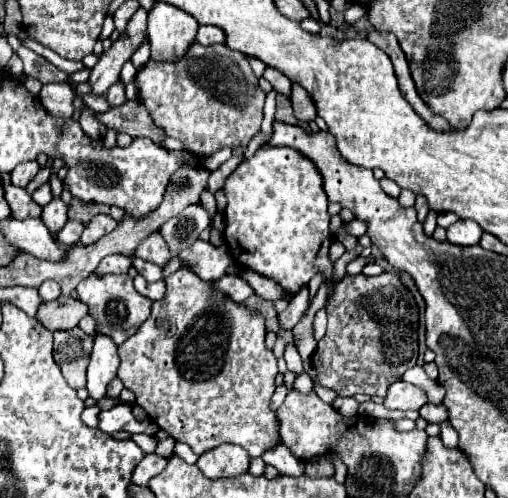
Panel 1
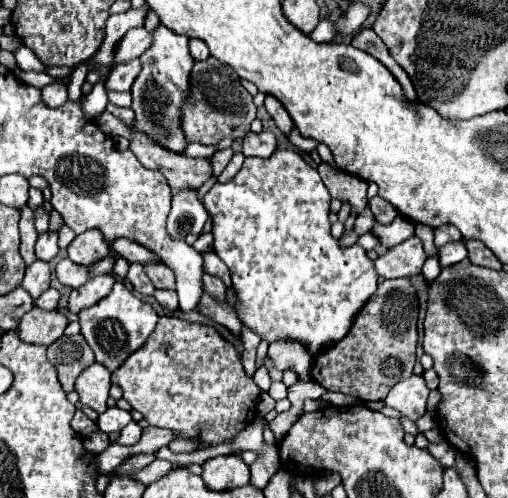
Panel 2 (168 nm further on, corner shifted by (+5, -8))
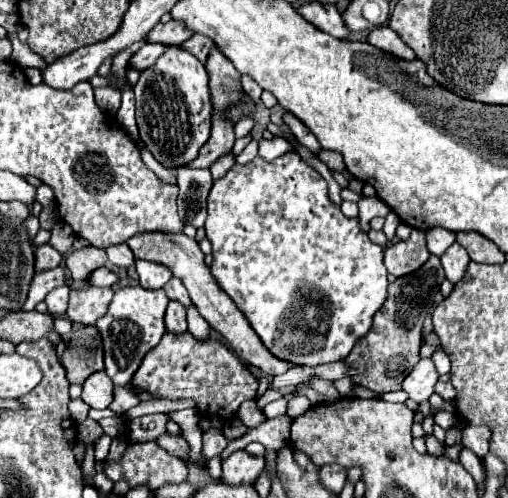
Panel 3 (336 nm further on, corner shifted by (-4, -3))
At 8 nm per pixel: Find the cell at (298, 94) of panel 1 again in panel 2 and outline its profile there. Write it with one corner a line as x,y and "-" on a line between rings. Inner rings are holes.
294,128
292,130
292,134
288,136
288,140
298,148
298,150
302,150
302,152
312,152
312,150
316,150
316,146
318,146
318,142
316,140
312,140
312,138
304,138
304,136
300,136
300,132
298,132
298,128

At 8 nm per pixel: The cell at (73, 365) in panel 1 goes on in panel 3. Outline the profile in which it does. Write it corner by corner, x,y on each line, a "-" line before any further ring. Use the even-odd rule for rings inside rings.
93,325
73,331
63,353
63,367
71,383
83,385
91,373
103,369
103,347
97,341
101,341
101,335

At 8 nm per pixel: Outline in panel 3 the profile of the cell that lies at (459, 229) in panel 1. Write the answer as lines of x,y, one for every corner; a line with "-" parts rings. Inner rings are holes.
453,243
443,255
441,255
441,265
445,269
445,277
455,285
463,279
465,275
465,267
469,263
469,253
465,251
465,247
461,247
459,243

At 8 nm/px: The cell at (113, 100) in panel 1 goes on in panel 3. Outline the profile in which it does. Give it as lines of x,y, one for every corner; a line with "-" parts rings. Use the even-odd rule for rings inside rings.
143,45
131,59
129,59
129,67
133,67
133,69
137,69
137,71
143,71
145,67
151,67
155,61
157,61
157,57
161,55
161,51
165,49
165,45

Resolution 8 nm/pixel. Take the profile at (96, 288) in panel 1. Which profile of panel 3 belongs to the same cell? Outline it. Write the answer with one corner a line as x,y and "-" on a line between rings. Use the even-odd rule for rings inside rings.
129,285
119,291
115,291
115,297
107,309
107,313
97,319
97,329
103,339
103,349
105,349
105,371
111,377
115,385
127,385
133,377
133,373
139,369
145,353
153,349
159,339
165,333
165,309
167,309
169,297
165,295
163,289
149,291
139,285

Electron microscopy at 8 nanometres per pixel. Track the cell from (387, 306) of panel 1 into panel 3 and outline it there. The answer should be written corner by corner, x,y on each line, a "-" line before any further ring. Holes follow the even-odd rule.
431,255
429,261
415,273
399,277
389,285
387,299
383,307
375,313
371,331
357,341
357,345
345,359
345,365
349,369
347,375
355,385
363,385
379,395
401,389
401,381
405,379
405,375
409,375
409,371
413,371
413,367
419,363
423,321
433,305
435,289
441,283
439,267
441,267
439,257

